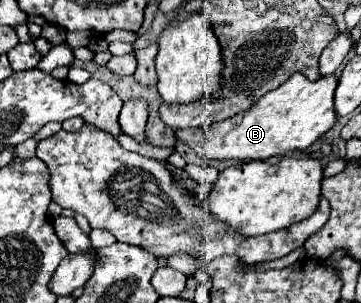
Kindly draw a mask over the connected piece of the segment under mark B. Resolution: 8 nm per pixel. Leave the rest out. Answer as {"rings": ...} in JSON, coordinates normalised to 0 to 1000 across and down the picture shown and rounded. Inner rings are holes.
{"rings":[[[820,238],[776,290],[731,310],[698,356],[643,383],[609,409],[488,429],[488,449],[526,475],[560,521],[665,521],[665,528],[737,528],[753,515],[787,515],[803,495],[848,495],[881,455],[892,455],[931,409],[925,297],[931,251],[892,251],[864,271],[842,244]]]}

